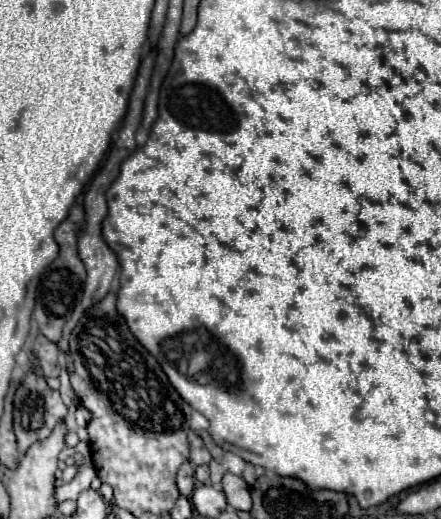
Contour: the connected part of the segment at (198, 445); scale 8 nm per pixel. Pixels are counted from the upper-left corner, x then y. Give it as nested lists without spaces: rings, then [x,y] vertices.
[[[190,432],[190,462],[194,466],[200,466],[200,464],[208,464],[212,460],[210,452],[206,450],[204,442],[200,436],[196,436],[194,432]]]

